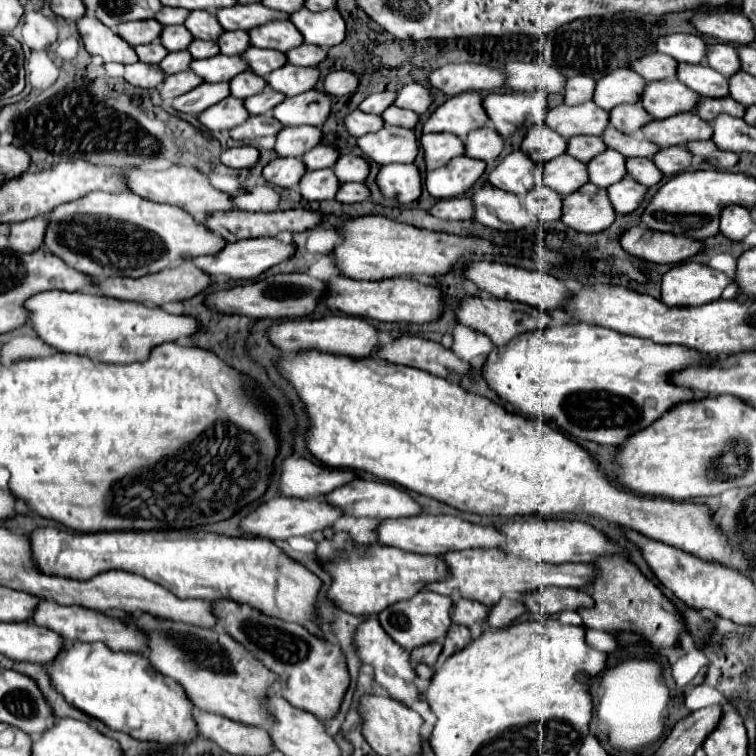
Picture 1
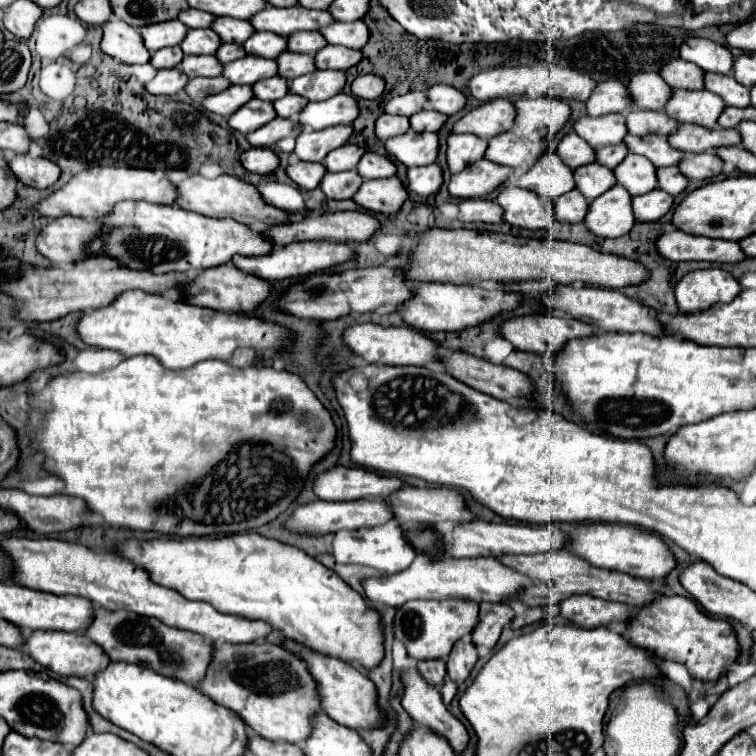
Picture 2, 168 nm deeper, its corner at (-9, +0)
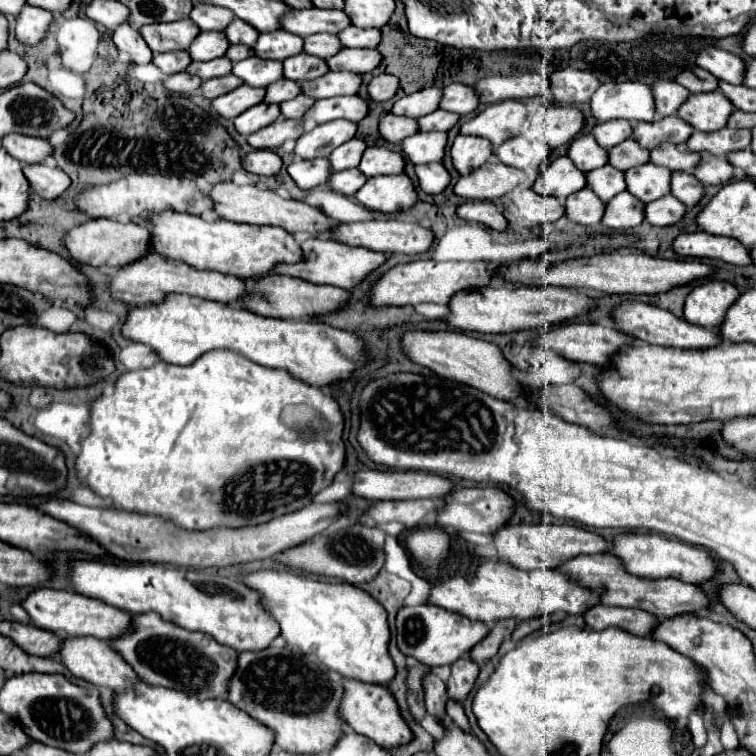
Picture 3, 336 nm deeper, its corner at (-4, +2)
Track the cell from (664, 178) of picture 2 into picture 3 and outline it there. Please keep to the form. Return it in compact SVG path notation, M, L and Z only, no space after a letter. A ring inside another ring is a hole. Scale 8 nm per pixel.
M687 172L671 174L671 194L677 200L681 200L687 208L693 208L703 196L703 192L705 192L703 184L693 174L687 174Z

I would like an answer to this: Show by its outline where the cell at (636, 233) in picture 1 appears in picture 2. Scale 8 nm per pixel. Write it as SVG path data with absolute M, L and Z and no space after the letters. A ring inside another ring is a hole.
M682 230L664 232L658 242L658 252L672 260L708 260L708 262L742 262L746 254L742 252L740 244L734 240L716 240L708 236L692 236L684 234Z

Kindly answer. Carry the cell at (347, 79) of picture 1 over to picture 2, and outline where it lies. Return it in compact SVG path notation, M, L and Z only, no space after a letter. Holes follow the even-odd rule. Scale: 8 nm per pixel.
M366 74L366 76L358 76L352 82L352 92L358 98L366 98L366 100L374 100L384 92L384 80L380 76L374 74Z

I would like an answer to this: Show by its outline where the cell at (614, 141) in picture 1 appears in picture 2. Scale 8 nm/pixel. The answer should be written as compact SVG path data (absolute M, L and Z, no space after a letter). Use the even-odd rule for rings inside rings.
M628 134L624 138L624 142L628 144L630 152L646 156L656 168L674 166L674 164L678 164L684 158L684 154L680 150L672 148L668 144L668 138L664 138L664 136L656 136L656 134L632 136L632 134Z

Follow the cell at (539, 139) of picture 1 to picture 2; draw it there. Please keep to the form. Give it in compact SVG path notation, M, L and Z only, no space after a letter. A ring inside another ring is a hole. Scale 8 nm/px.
M570 132L566 134L560 144L558 144L558 156L572 168L580 168L580 166L586 166L586 164L592 164L596 162L596 152L590 148L590 144L580 138L576 132Z

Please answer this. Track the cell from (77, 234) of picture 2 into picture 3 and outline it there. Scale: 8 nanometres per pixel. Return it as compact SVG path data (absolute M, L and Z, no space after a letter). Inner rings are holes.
M97 218L83 222L75 228L71 228L63 238L63 246L69 252L69 258L77 264L89 264L93 268L105 270L105 268L115 268L123 266L123 262L129 262L131 258L141 258L143 254L149 252L147 248L149 240L149 230L145 226L139 226L135 222L117 222L111 218Z

